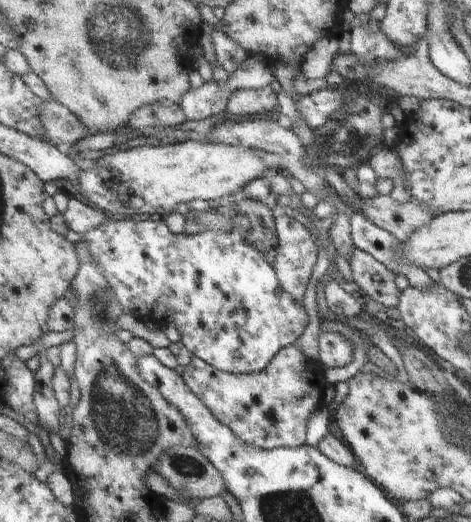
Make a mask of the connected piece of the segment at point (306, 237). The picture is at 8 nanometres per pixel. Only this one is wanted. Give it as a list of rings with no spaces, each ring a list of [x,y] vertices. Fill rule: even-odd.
[[[286,214],[277,216],[279,256],[274,269],[283,288],[303,304],[317,264],[317,244],[307,228]]]

